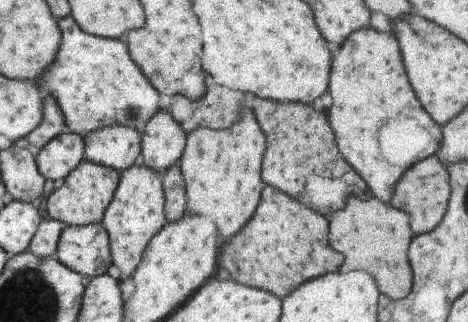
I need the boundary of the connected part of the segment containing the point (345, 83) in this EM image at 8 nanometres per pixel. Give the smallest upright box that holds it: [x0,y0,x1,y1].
[328,27,442,203]

